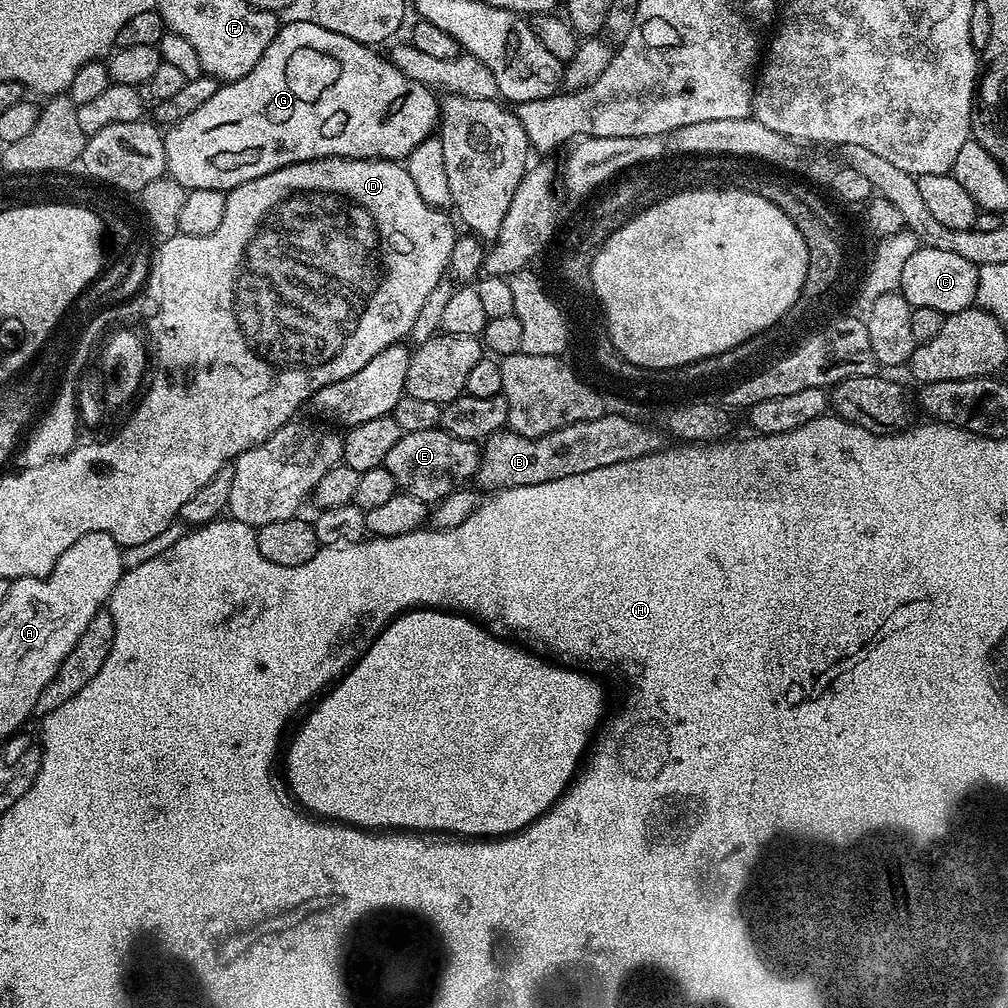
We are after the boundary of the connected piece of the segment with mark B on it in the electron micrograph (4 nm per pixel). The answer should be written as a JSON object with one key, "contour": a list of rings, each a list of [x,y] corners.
{"contour":[[[605,414],[590,422],[574,422],[538,438],[526,438],[511,430],[501,430],[483,441],[480,465],[474,477],[475,487],[491,494],[502,488],[534,486],[538,482],[554,482],[558,478],[570,478],[570,474],[586,474],[588,470],[663,452],[665,433],[646,423],[628,414]]]}

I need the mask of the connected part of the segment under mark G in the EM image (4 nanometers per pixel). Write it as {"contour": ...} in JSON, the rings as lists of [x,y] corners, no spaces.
{"contour":[[[313,19],[299,20],[289,24],[281,23],[276,29],[274,42],[270,42],[270,46],[266,46],[266,54],[262,54],[262,58],[258,58],[258,66],[254,66],[254,70],[250,70],[250,74],[237,80],[221,83],[217,87],[214,98],[209,98],[199,110],[194,110],[194,114],[182,118],[163,133],[166,162],[168,163],[167,175],[189,190],[201,188],[202,190],[218,190],[226,194],[231,188],[242,186],[242,182],[262,178],[262,174],[270,174],[279,168],[307,160],[341,156],[351,160],[403,161],[412,153],[414,146],[418,146],[420,142],[428,139],[437,131],[440,106],[433,89],[428,88],[425,84],[414,82],[414,78],[406,78],[406,74],[402,74],[387,55],[379,56],[376,52],[379,51],[375,47],[362,42],[354,42],[354,38],[346,38],[343,34],[334,34],[334,30],[326,30],[322,26],[318,26]]]}

